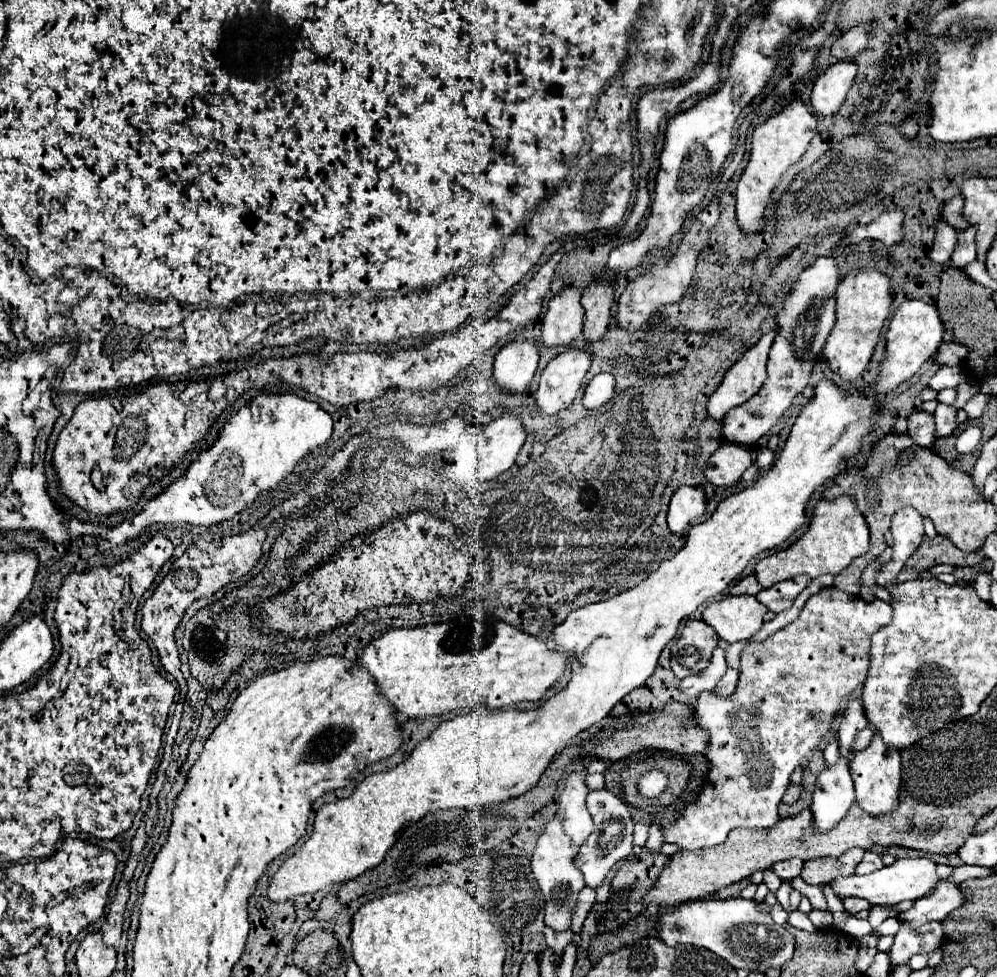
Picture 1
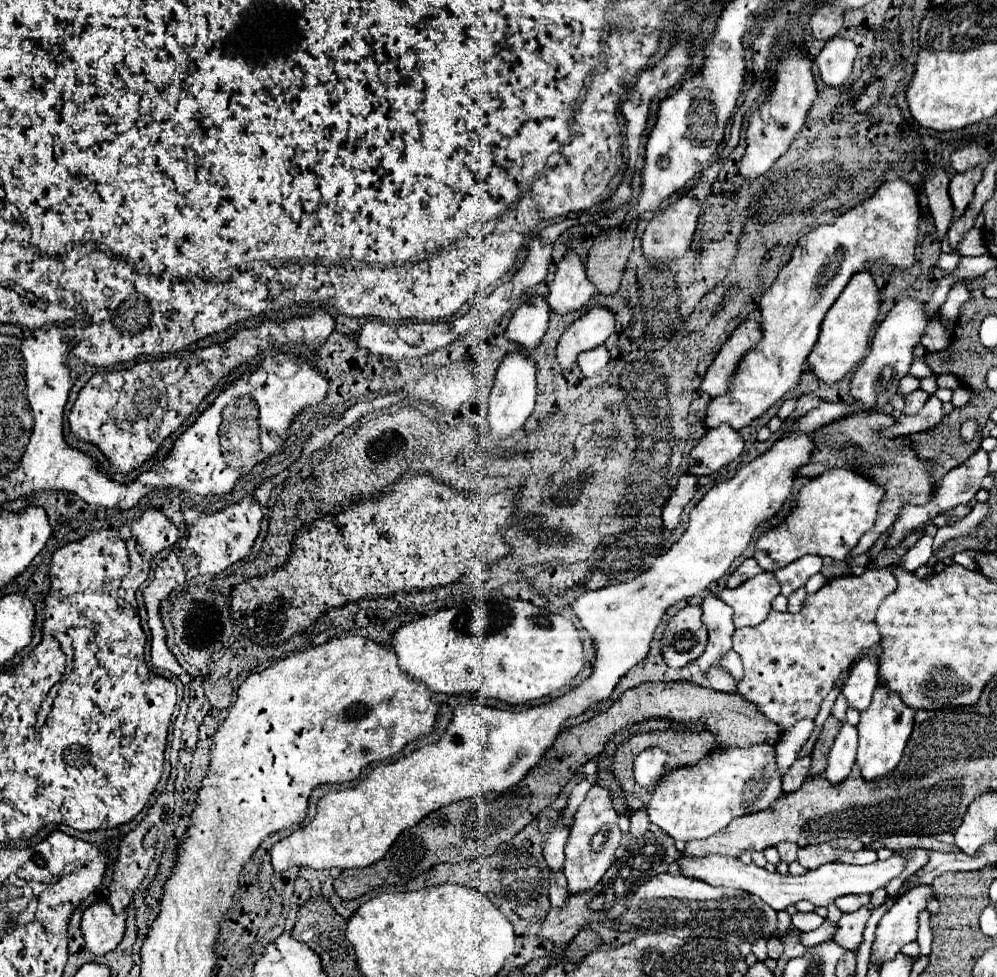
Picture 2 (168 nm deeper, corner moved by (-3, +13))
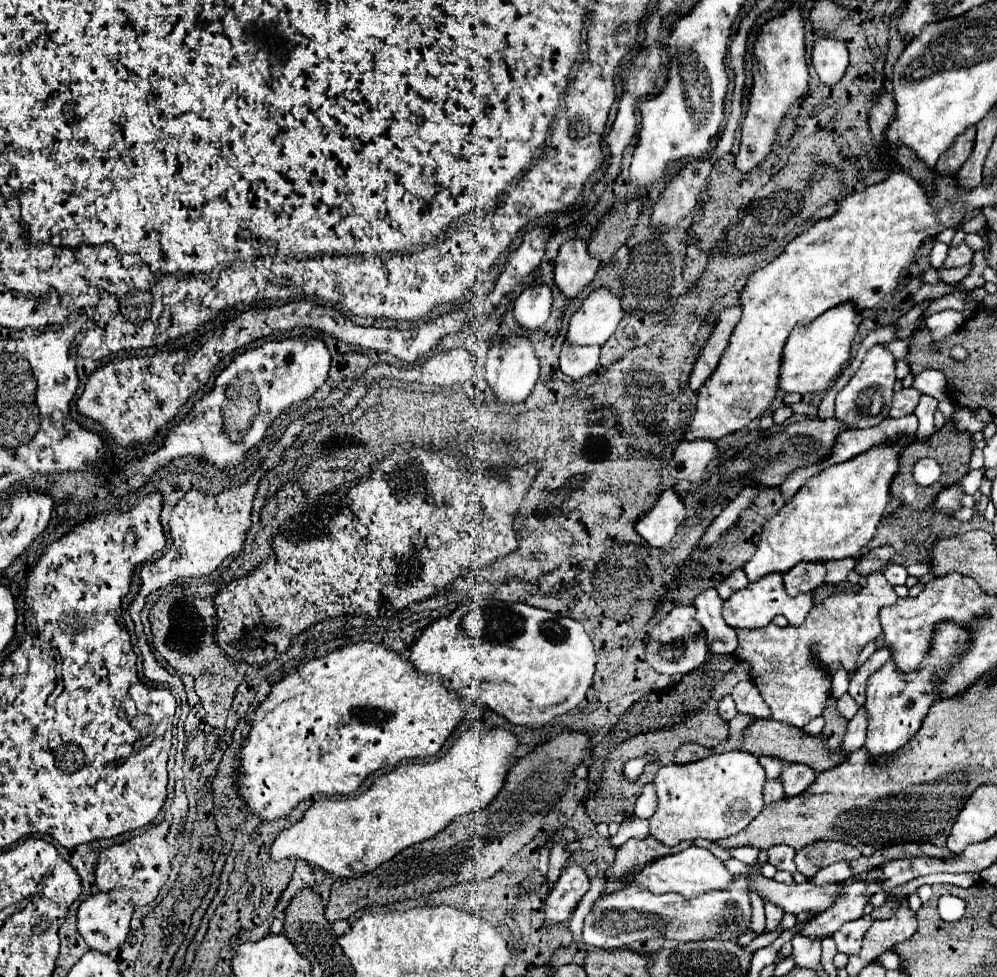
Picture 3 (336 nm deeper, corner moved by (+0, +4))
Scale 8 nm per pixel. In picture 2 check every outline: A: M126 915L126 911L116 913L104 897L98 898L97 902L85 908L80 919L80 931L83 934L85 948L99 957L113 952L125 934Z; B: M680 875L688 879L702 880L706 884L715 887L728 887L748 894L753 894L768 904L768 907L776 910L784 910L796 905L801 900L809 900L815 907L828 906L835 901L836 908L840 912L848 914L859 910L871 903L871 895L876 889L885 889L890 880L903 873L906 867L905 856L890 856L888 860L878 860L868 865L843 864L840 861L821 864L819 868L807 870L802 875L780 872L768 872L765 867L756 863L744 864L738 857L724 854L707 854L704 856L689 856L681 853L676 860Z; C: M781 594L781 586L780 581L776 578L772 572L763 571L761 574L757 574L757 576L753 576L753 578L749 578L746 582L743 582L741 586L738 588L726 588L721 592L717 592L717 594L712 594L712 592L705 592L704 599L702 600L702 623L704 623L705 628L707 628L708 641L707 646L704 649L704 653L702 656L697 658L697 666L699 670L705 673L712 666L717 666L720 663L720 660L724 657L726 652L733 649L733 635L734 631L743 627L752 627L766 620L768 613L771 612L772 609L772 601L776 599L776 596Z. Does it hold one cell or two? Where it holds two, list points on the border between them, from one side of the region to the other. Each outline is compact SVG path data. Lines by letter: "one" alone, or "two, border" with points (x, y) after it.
A: one
B: two, border (871, 894), (841, 895), (835, 901)
C: two, border (717, 594), (718, 597), (732, 608), (732, 622), (737, 628)

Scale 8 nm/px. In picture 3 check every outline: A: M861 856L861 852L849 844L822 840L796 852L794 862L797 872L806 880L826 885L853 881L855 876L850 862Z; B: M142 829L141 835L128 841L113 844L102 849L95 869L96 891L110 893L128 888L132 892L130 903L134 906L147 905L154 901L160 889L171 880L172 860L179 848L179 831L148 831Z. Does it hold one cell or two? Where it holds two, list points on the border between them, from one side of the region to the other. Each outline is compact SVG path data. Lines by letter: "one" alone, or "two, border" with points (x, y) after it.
A: two, border (849, 862), (846, 860), (832, 862), (821, 868), (810, 880)
B: one

